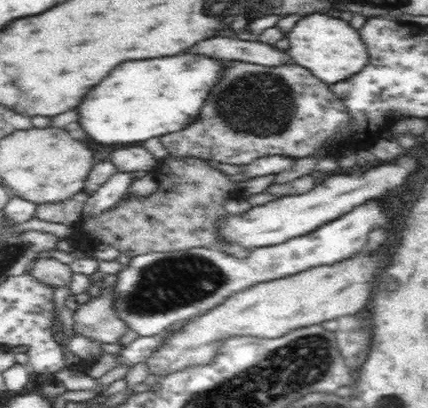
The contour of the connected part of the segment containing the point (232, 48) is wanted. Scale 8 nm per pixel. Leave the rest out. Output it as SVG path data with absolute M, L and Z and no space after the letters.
M237 37L206 38L193 46L184 49L186 54L209 55L210 58L222 60L238 60L266 66L276 66L282 63L292 63L286 53L278 51L272 45L260 42L246 42Z

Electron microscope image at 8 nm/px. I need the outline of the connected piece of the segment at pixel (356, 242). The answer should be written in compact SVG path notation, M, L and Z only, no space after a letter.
M368 201L319 226L312 233L280 244L248 249L245 257L223 252L217 246L137 254L136 257L129 258L126 266L114 274L116 280L109 289L112 293L113 310L138 337L163 335L174 324L200 316L218 306L231 294L250 286L286 278L318 266L334 266L342 260L352 258L365 248L370 226L378 222L378 204L370 204Z

